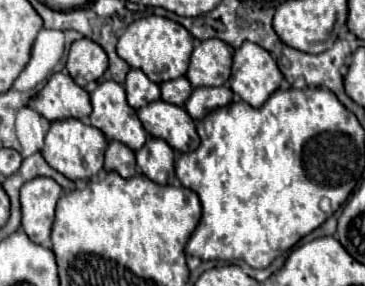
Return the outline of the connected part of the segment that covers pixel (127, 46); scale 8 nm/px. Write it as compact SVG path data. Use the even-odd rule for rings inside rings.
M162 16L140 18L132 22L118 38L118 56L126 60L132 68L142 70L156 84L184 76L190 64L192 48L194 48L192 34L182 24Z

